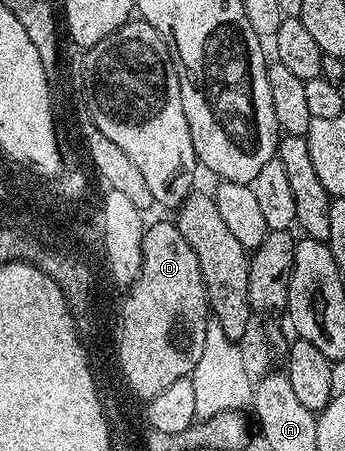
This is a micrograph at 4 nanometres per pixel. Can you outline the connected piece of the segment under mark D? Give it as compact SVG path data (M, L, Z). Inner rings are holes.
M155 221L143 231L143 262L141 271L130 282L131 290L126 290L127 309L123 309L123 329L119 329L119 349L123 349L123 368L127 370L132 385L139 394L165 391L169 383L188 376L195 368L199 352L205 347L205 331L209 324L207 288L193 255L193 247L181 235L178 224L171 221Z

